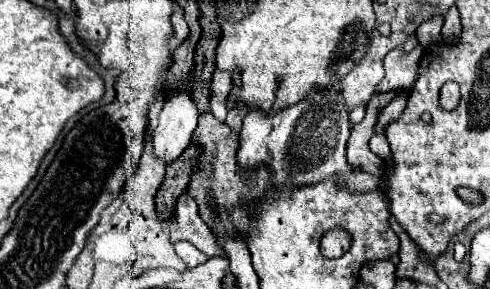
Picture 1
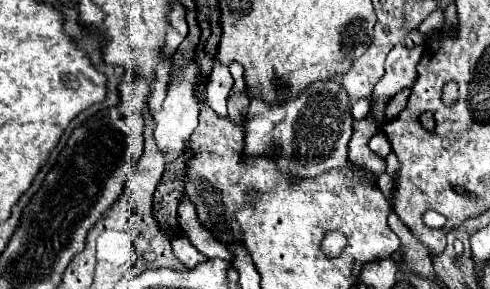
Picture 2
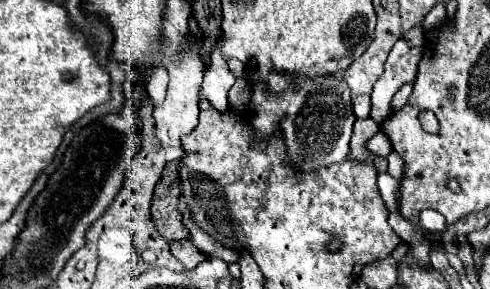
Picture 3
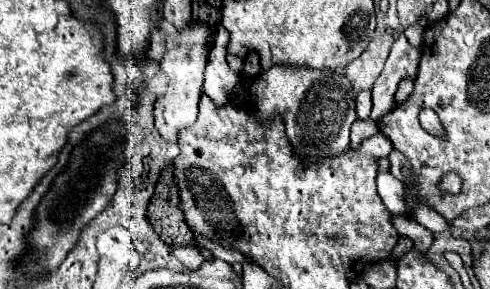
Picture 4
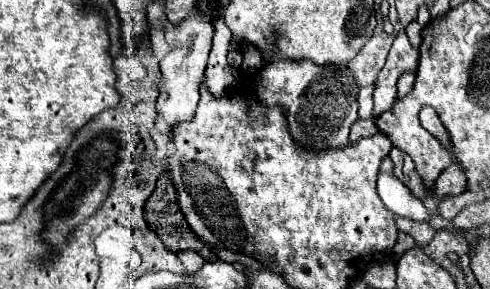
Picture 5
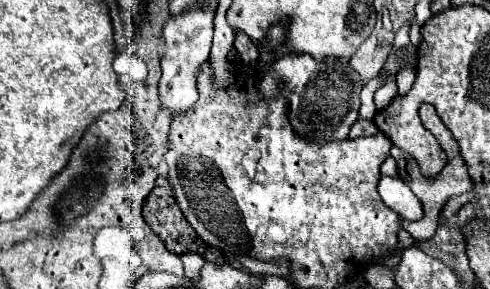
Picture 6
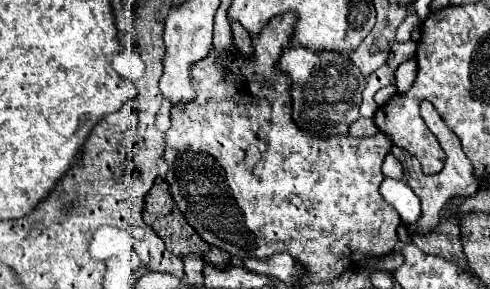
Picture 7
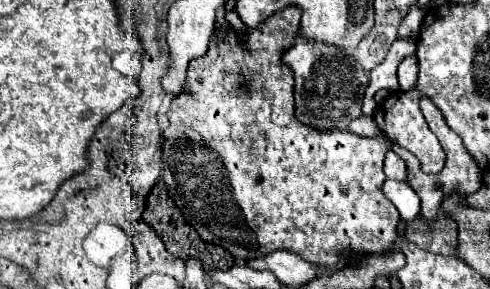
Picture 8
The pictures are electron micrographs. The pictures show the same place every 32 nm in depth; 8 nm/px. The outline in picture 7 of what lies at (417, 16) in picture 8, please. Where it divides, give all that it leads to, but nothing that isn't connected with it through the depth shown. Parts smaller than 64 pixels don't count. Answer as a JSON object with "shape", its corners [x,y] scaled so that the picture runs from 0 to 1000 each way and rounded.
{"shape":[[[841,42],[837,55],[833,55],[833,69],[824,69],[824,83],[818,83],[808,107],[806,138],[810,145],[833,145],[837,138],[837,111],[841,111],[841,97],[845,90],[853,90],[857,76],[853,76],[853,62],[849,62],[849,48]]]}

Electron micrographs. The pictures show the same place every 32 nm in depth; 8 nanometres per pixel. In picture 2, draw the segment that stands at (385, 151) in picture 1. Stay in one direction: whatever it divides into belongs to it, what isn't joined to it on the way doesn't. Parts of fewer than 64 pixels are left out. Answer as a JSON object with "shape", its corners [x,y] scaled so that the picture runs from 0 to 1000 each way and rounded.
{"shape":[[[771,457],[771,464],[763,464],[759,478],[755,478],[755,519],[763,526],[763,533],[771,533],[776,547],[788,547],[792,533],[796,533],[796,498],[792,498],[792,478],[780,464],[780,457]]]}

